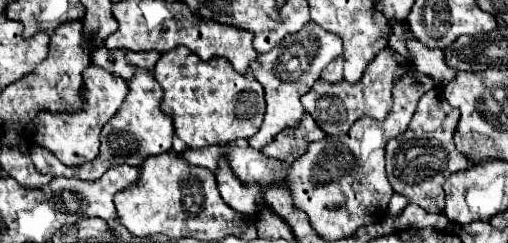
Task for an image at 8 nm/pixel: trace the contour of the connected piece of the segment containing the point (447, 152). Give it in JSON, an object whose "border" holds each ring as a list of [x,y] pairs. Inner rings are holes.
{"border":[[[432,89],[430,93],[426,93],[426,97],[422,97],[422,101],[418,103],[416,107],[416,113],[406,129],[406,133],[394,137],[388,141],[386,145],[386,173],[388,173],[388,181],[392,183],[394,191],[408,197],[410,203],[416,203],[420,205],[422,209],[426,209],[428,213],[442,213],[444,209],[444,181],[456,173],[456,171],[464,171],[468,169],[470,161],[468,157],[464,157],[464,153],[460,153],[454,145],[454,131],[456,131],[456,125],[458,125],[458,109],[454,111],[448,101],[442,97],[442,91],[440,89]]]}

